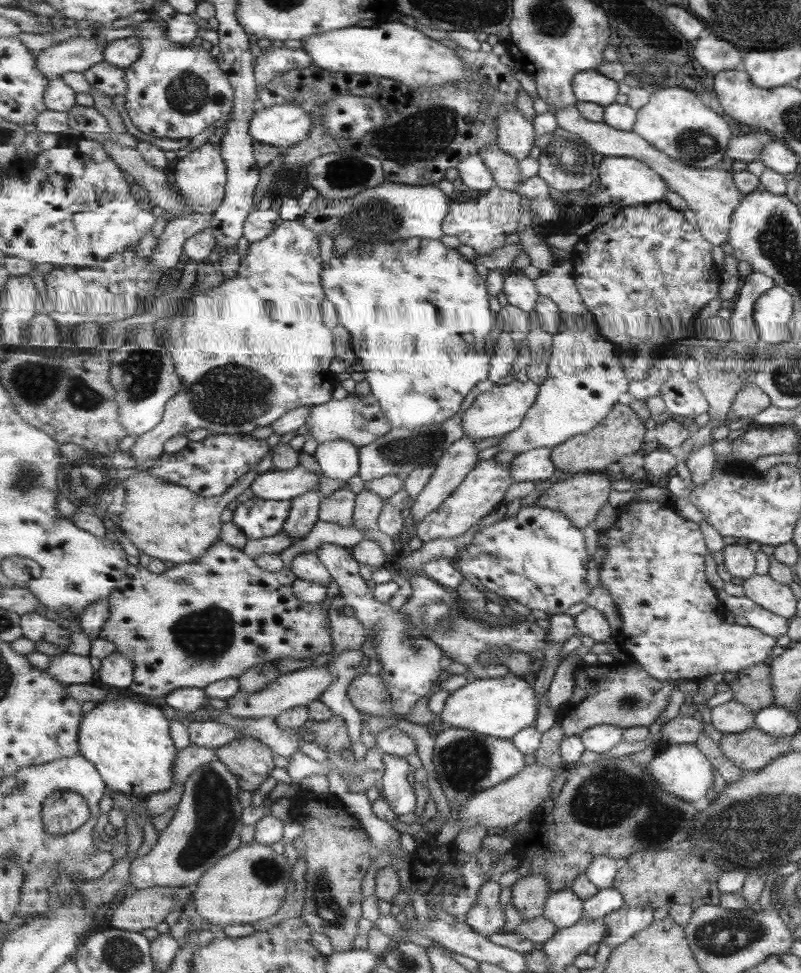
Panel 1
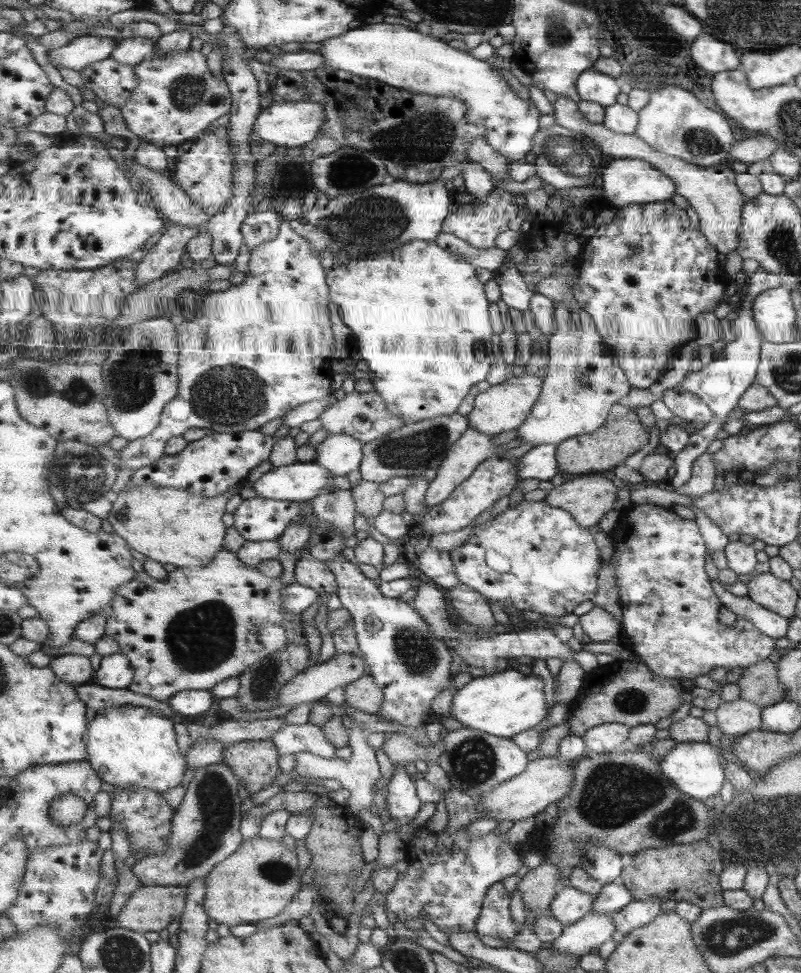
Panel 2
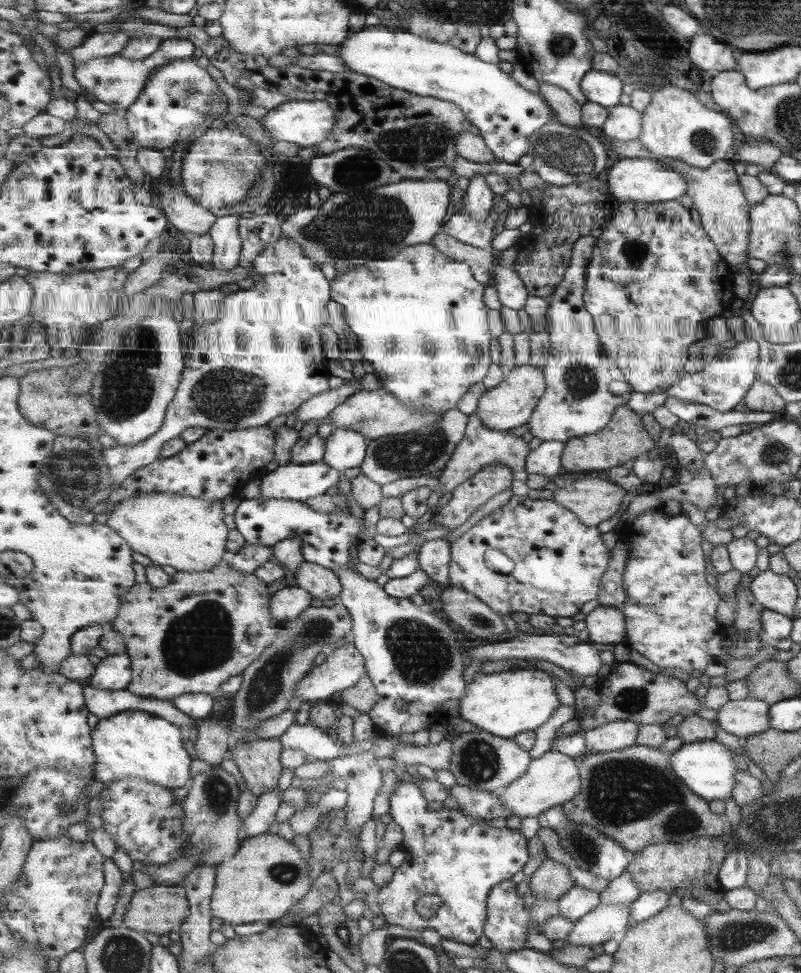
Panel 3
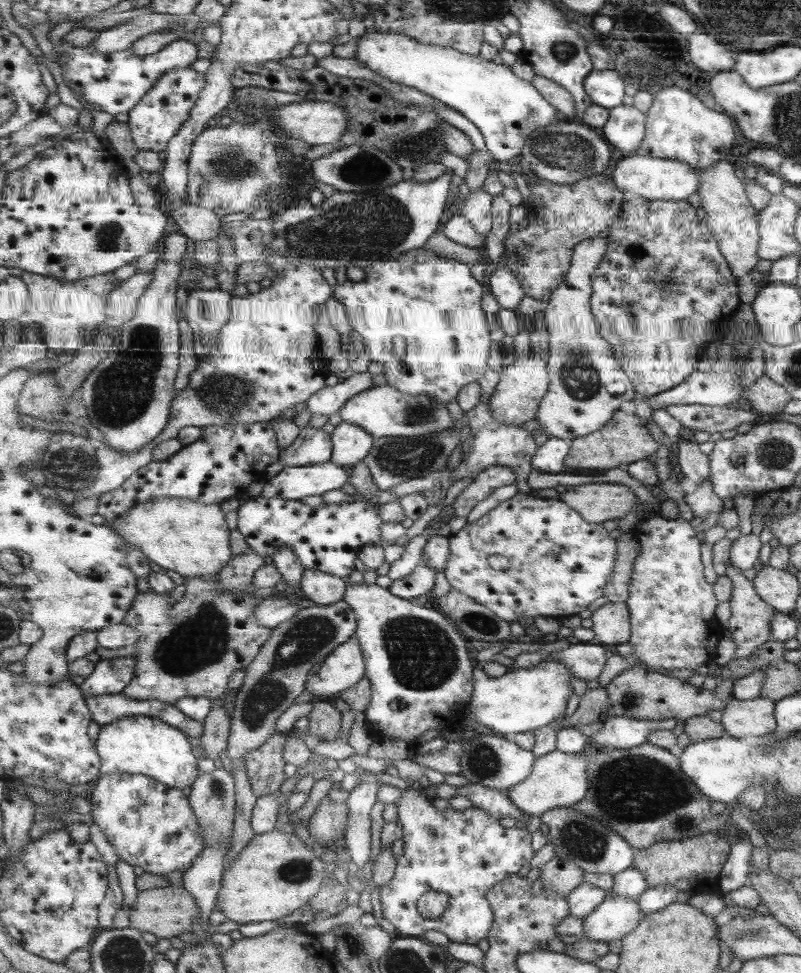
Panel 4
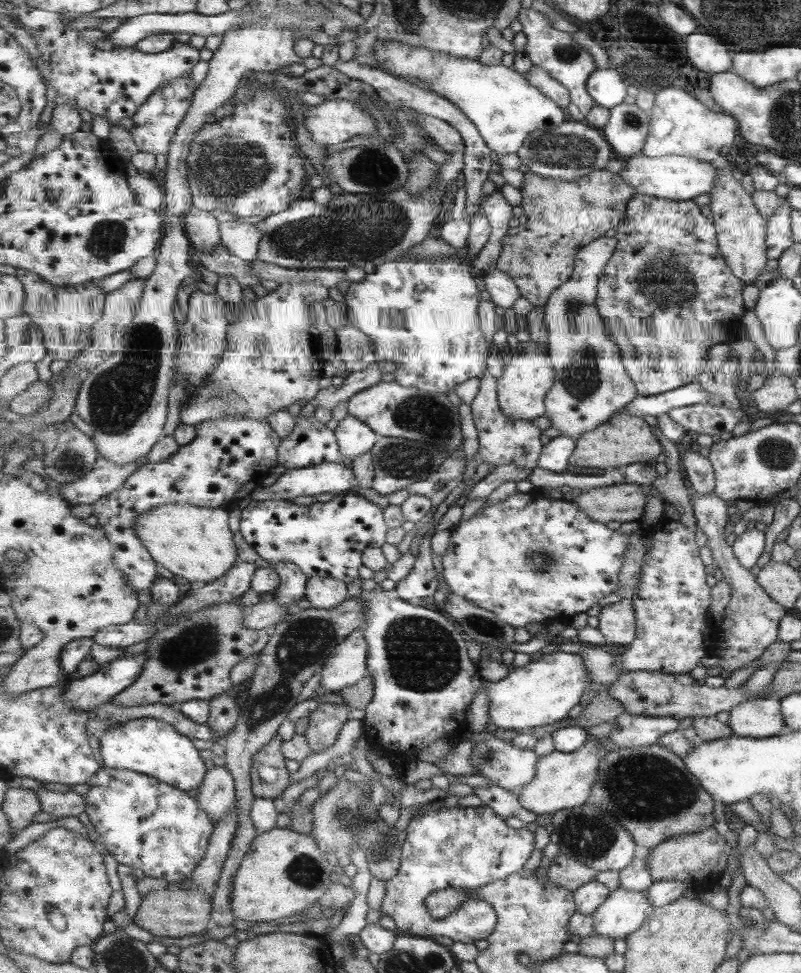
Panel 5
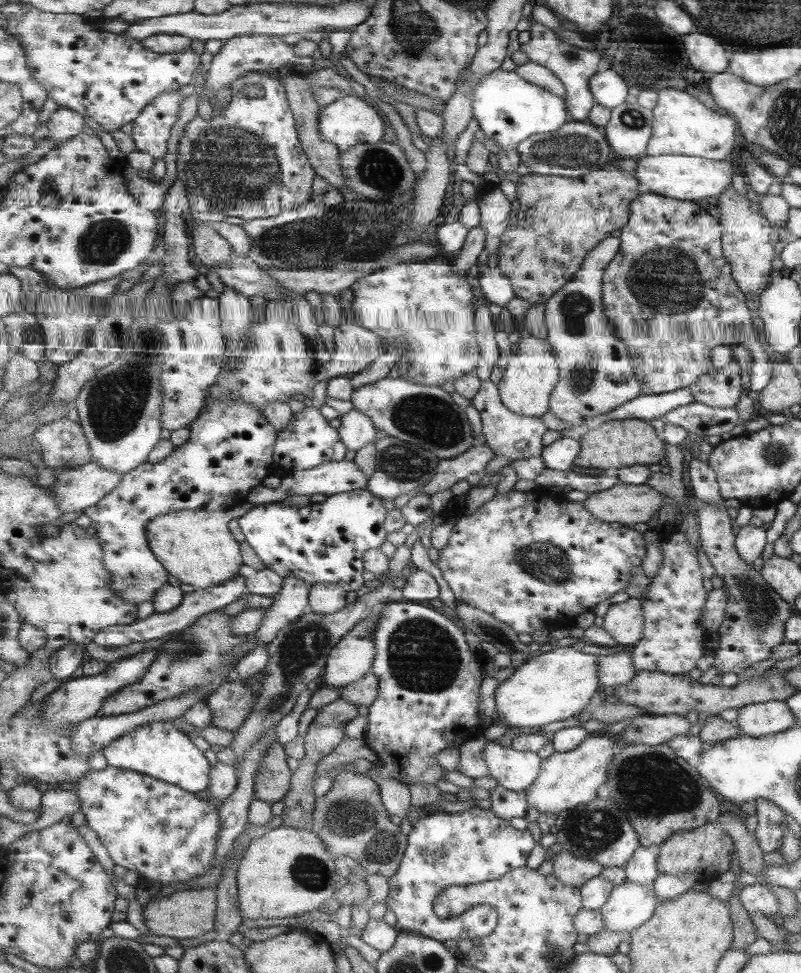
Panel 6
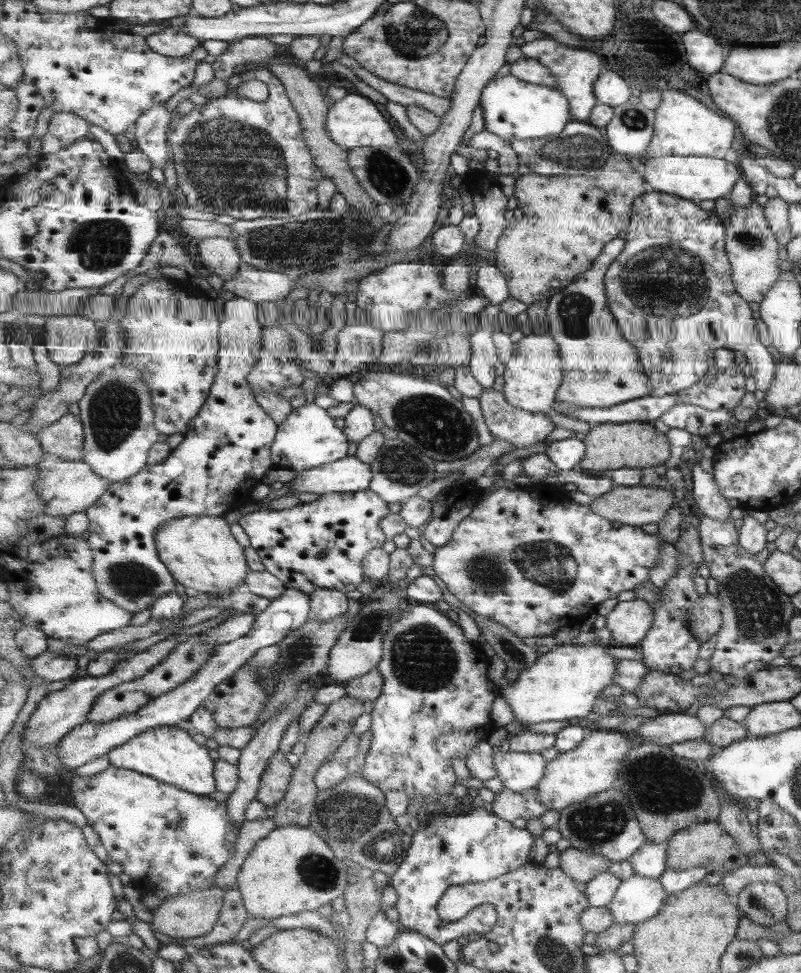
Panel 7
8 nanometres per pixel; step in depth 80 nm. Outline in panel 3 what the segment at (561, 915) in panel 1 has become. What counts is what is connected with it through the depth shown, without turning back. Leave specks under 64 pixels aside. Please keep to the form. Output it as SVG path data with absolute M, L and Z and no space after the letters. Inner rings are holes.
M576 886L571 888L559 901L560 914L575 923L593 912L602 903L601 894Z

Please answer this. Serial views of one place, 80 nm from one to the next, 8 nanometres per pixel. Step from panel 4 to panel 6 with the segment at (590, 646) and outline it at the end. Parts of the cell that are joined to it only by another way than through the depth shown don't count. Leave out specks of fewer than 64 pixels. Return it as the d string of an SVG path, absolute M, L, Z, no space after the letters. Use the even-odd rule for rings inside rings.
M621 651L614 655L598 656L598 677L603 690L630 683L638 672L630 653Z

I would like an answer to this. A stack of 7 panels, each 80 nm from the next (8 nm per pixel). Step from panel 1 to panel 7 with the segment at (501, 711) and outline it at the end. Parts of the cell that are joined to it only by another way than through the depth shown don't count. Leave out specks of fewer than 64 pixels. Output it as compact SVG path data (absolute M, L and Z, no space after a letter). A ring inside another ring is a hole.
M592 642L580 645L560 645L548 651L543 650L531 668L522 670L514 683L504 684L498 688L498 692L508 703L521 726L549 722L549 720L566 720L575 723L575 720L585 718L589 712L595 710L595 698L601 696L601 690L605 686L614 684L612 678L616 671L617 659L613 659L605 648L609 648L609 644Z

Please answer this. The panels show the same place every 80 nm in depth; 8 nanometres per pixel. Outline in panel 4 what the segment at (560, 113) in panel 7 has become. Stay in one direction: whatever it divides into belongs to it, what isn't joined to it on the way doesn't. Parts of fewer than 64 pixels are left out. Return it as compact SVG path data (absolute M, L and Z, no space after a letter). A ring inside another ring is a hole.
M371 31L357 38L354 58L381 77L418 88L464 114L481 129L491 157L502 165L526 154L526 138L532 132L564 120L533 82L517 78L511 67L456 48L420 43L404 34Z

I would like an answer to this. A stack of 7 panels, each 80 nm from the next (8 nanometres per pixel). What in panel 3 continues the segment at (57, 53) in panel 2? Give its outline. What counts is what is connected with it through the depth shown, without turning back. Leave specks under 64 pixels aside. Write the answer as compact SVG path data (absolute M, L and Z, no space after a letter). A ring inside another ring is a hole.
M122 30L117 32L95 33L87 37L79 46L68 49L73 64L89 62L106 56L115 56L127 46L129 39L133 37Z

